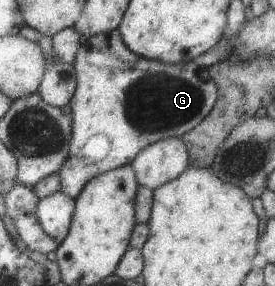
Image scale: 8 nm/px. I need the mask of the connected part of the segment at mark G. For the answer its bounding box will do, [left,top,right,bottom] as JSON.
[60,32,217,199]

